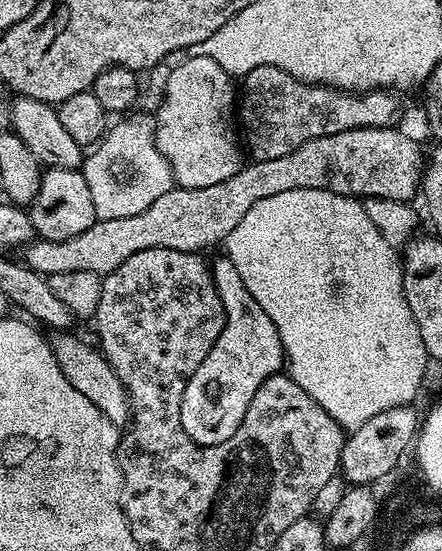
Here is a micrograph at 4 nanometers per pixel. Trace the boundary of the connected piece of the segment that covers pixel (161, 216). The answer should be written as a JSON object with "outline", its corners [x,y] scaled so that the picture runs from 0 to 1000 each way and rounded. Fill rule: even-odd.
{"outline":[[[903,230],[885,232],[803,232],[774,236],[765,243],[747,243],[729,250],[710,250],[661,272],[656,279],[638,279],[638,287],[609,290],[570,290],[554,296],[529,316],[529,323],[511,323],[511,330],[484,330],[484,338],[455,341],[412,341],[391,338],[382,348],[367,352],[348,374],[321,381],[321,388],[294,388],[294,396],[249,396],[219,399],[204,417],[186,417],[170,432],[154,432],[140,439],[120,436],[75,434],[61,450],[52,452],[50,472],[75,492],[93,501],[122,497],[167,497],[170,494],[201,494],[222,503],[247,501],[285,468],[314,461],[321,454],[351,450],[382,450],[414,457],[459,459],[462,450],[480,450],[486,443],[505,445],[518,425],[557,396],[557,381],[575,374],[575,367],[593,367],[593,359],[611,359],[620,352],[638,352],[645,345],[747,345],[776,356],[799,359],[882,359],[885,363],[930,365],[932,354],[948,350],[959,325],[959,301],[964,296],[962,270],[950,270],[941,254],[930,254],[914,240],[903,240]]]}

